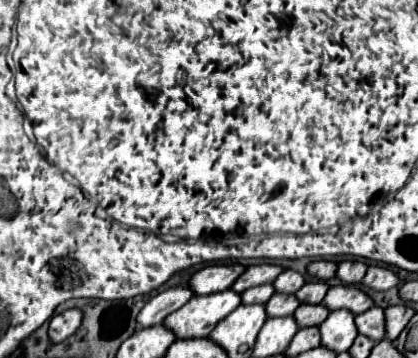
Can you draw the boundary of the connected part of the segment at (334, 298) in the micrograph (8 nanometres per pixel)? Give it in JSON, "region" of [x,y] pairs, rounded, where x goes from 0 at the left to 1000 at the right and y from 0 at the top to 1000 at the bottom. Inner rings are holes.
{"region":[[[801,796],[782,813],[778,835],[773,835],[778,858],[801,869],[801,863],[835,863],[840,874],[859,880],[878,863],[892,858],[892,835],[864,813],[859,802],[835,802],[835,796]]]}

